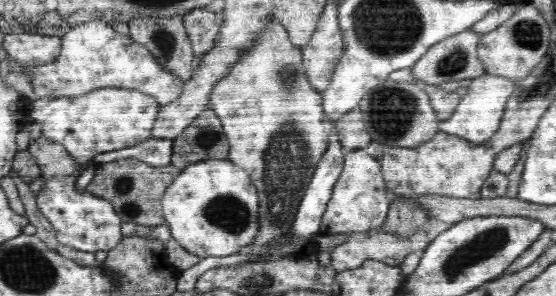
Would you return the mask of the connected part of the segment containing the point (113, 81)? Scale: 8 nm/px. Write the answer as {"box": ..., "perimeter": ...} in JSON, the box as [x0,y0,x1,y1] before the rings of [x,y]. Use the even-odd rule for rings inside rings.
{"box":[22,20,185,106],"perimeter":[[[89,20],[73,26],[61,36],[60,54],[48,64],[22,67],[30,75],[35,99],[60,96],[80,96],[98,88],[128,88],[150,93],[160,106],[177,101],[184,90],[185,81],[173,73],[139,41],[122,35],[105,20]]]}

